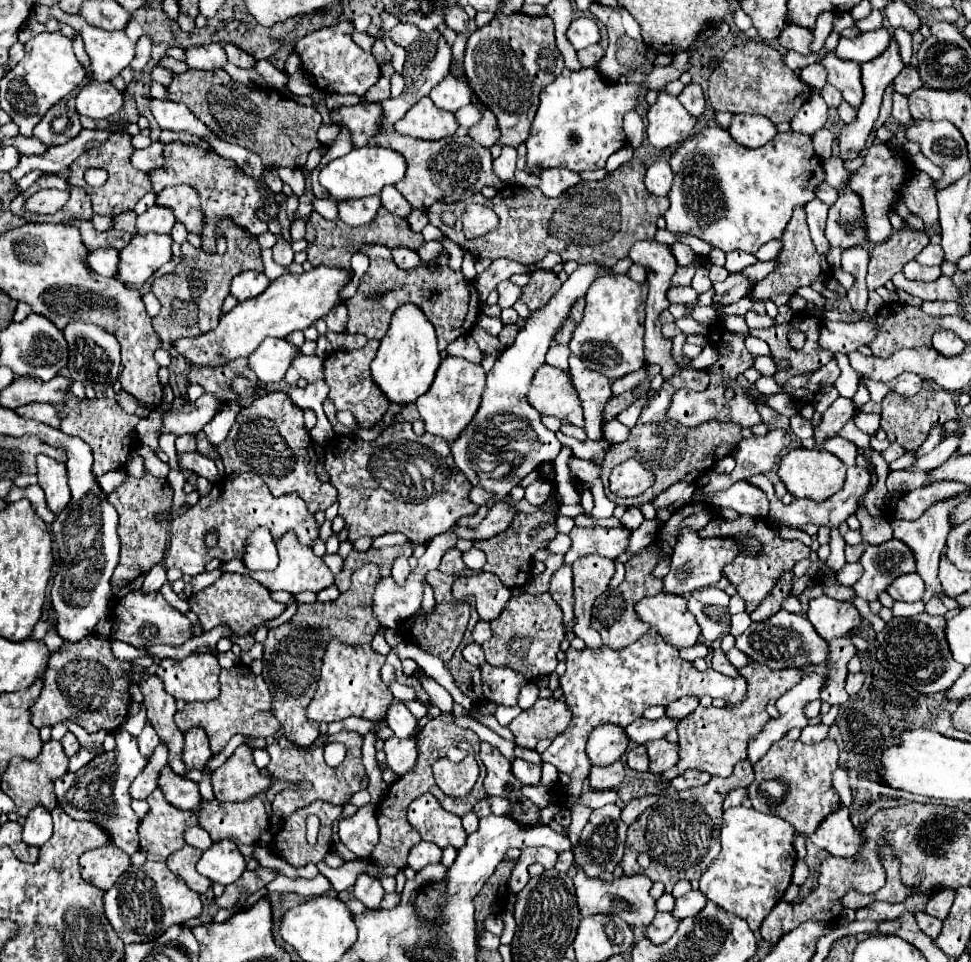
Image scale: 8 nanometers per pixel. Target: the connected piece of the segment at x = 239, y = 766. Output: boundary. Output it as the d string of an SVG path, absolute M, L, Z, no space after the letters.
M240 745L228 761L212 775L214 795L218 801L246 801L270 789L272 779L264 775L252 759L252 749Z

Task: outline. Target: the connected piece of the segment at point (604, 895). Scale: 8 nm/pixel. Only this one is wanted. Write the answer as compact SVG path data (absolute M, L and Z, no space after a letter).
M574 869L574 885L576 885L576 897L582 915L596 915L596 913L608 913L618 915L628 925L636 927L648 927L652 923L652 917L656 915L656 899L650 895L652 879L644 875L624 875L620 879L614 879L610 883L588 877L582 869Z

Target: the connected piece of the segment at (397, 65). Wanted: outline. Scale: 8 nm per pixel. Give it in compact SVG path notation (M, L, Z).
M385 37L383 41L387 49L392 52L391 65L397 73L401 74L403 71L404 63L406 61L406 50L403 47L395 45L389 37Z

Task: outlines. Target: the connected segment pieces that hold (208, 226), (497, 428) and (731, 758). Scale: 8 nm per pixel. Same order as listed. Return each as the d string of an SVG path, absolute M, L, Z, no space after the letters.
M180 141L166 143L164 147L164 167L156 169L150 173L152 181L152 191L160 193L164 187L170 185L182 185L188 183L198 189L202 209L204 209L204 231L201 237L201 248L208 254L216 253L216 242L212 242L212 233L215 232L216 225L222 219L230 219L236 225L248 229L254 235L260 235L267 231L267 223L256 219L256 209L262 209L262 197L256 189L256 183L252 177L246 177L236 171L236 163L230 159L224 159L216 153L202 151L194 145L184 145Z
M584 263L562 283L560 291L552 295L548 305L534 309L532 315L526 319L524 327L516 335L512 347L504 349L504 353L496 359L492 371L486 377L486 391L482 395L480 409L472 423L464 429L464 433L452 443L452 455L458 469L470 479L474 487L482 487L484 491L492 493L492 503L496 505L498 499L504 499L512 487L516 487L532 469L540 463L554 461L562 443L556 439L556 433L544 427L540 421L540 413L528 405L528 385L536 369L546 365L546 353L560 331L560 325L570 317L572 305L586 297L592 283L600 277L600 273L610 271L610 267L600 263Z
M750 663L748 667L742 667L740 675L748 679L748 699L744 703L710 707L710 709L698 707L694 713L690 713L680 721L678 725L680 761L676 767L672 767L662 775L662 781L670 781L688 769L706 771L718 777L730 777L734 765L746 759L748 741L756 737L756 733L760 733L760 729L764 729L764 725L770 721L770 715L766 713L768 701L782 697L788 689L798 685L802 679L800 669L774 671L760 663Z

